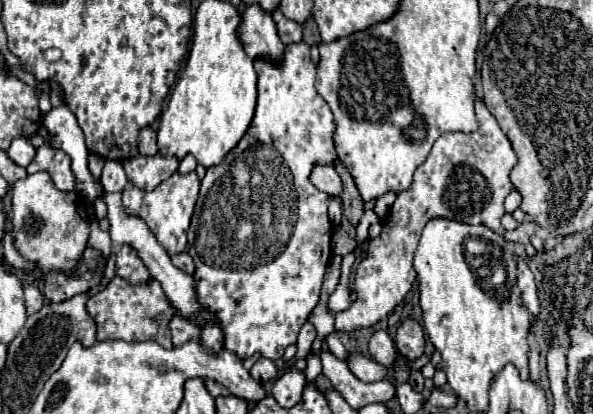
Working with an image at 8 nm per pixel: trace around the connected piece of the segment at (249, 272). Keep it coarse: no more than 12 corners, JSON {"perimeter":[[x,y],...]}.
{"perimeter":[[304,41],[256,59],[248,131],[200,183],[198,301],[282,359],[332,259],[336,119]]}

